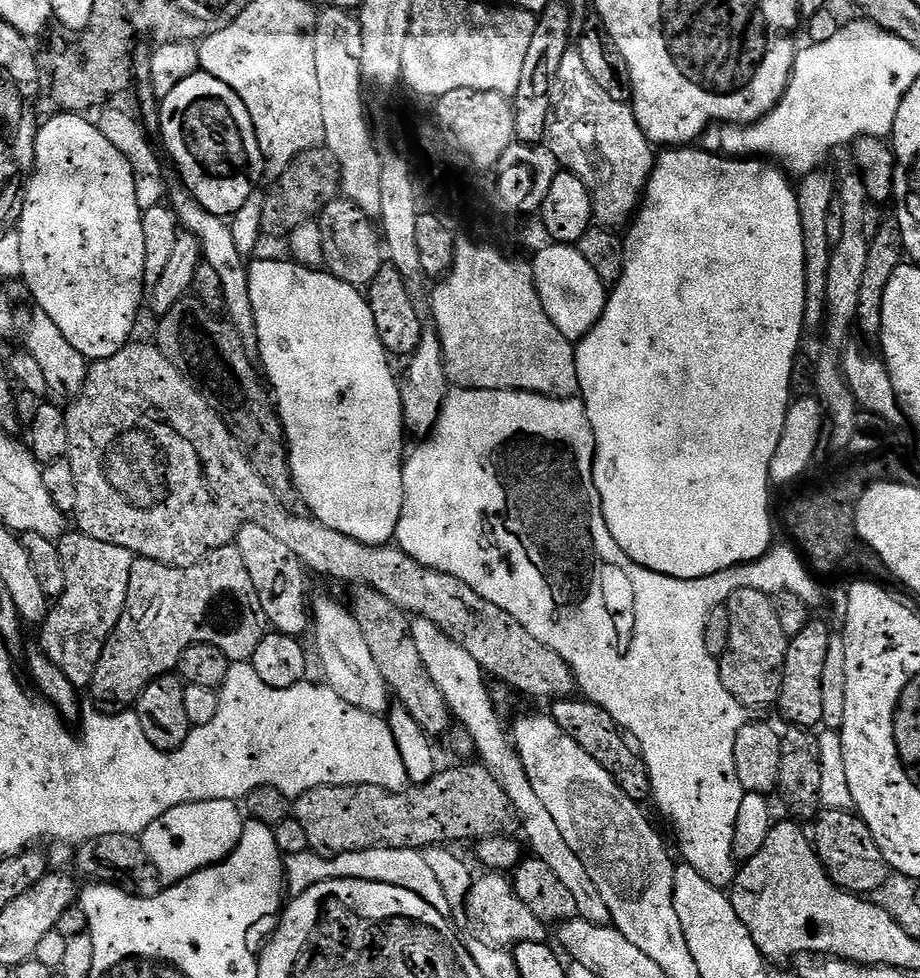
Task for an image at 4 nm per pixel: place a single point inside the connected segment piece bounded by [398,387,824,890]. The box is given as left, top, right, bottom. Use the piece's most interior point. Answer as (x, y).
(503, 496)

